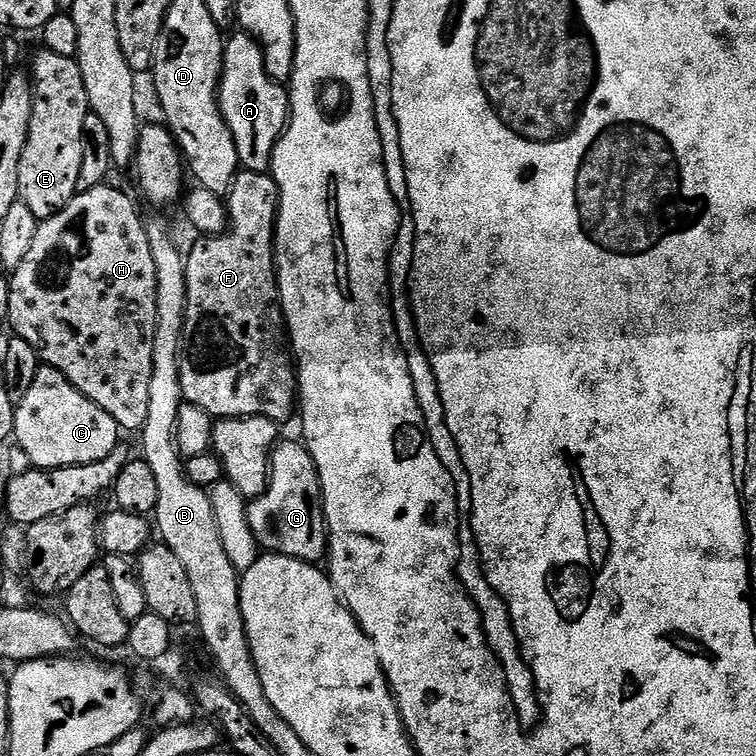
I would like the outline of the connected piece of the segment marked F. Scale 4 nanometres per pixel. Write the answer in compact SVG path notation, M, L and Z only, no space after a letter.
M240 171L226 197L228 206L228 226L218 236L197 239L192 249L187 249L186 266L186 318L180 343L180 377L185 401L194 406L202 406L213 418L243 418L261 416L273 422L293 419L298 408L298 373L290 351L290 337L284 322L284 308L280 304L280 283L276 281L276 215L280 209L280 188L276 179L268 172Z

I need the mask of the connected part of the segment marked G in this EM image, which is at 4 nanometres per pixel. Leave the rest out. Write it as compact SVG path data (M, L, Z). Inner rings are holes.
M299 439L283 440L271 449L266 490L248 504L250 530L257 545L269 553L320 562L328 551L328 525L324 523L318 470L305 444Z

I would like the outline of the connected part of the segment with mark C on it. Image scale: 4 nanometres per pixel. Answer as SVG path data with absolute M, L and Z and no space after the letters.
M41 366L26 398L16 405L15 443L26 450L33 468L65 468L102 462L121 443L122 429L102 406L90 402L58 370Z

